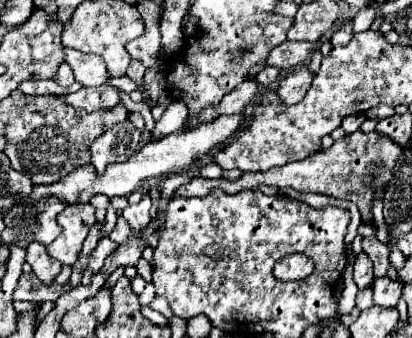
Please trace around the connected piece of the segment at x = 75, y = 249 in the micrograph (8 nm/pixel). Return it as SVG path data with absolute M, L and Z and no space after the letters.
M73 203L57 215L57 221L63 227L63 233L47 245L47 253L61 265L73 265L89 229L95 225L95 209L89 203Z

